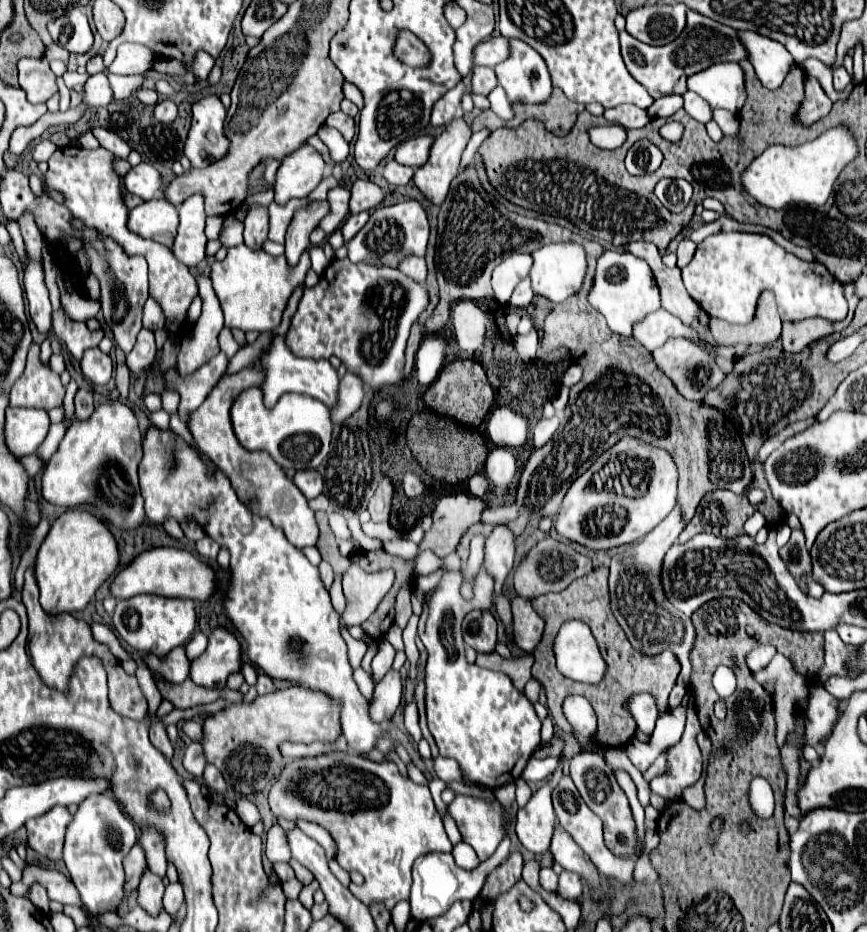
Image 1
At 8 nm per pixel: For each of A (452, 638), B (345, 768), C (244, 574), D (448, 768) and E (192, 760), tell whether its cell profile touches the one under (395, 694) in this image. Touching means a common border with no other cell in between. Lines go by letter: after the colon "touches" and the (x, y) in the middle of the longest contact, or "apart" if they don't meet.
A: apart
B: apart
C: touches (370, 715)
D: apart
E: apart

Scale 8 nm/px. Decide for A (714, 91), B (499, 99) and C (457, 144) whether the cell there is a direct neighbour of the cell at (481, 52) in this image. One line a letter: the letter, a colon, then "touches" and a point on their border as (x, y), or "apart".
A: apart
B: apart
C: apart

